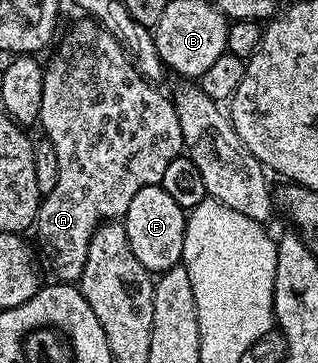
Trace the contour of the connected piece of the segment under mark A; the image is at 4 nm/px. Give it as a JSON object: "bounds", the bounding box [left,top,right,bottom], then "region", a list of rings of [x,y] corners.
{"bounds":[33,41,184,283],"region":[[[119,41],[115,43],[115,56],[107,56],[107,64],[115,64],[115,72],[91,68],[87,80],[83,80],[83,88],[71,84],[71,80],[63,80],[67,72],[44,69],[48,76],[55,76],[55,84],[42,82],[39,124],[44,137],[55,148],[59,176],[53,192],[40,201],[33,226],[47,262],[56,274],[54,277],[64,283],[78,281],[84,272],[89,242],[99,225],[126,217],[129,203],[137,191],[149,185],[160,185],[169,162],[184,149],[181,124],[172,99],[135,70]]]}

